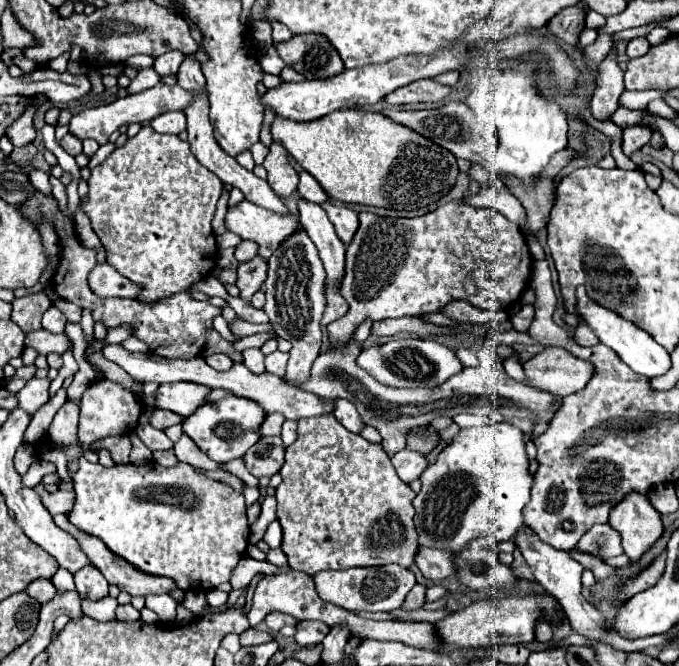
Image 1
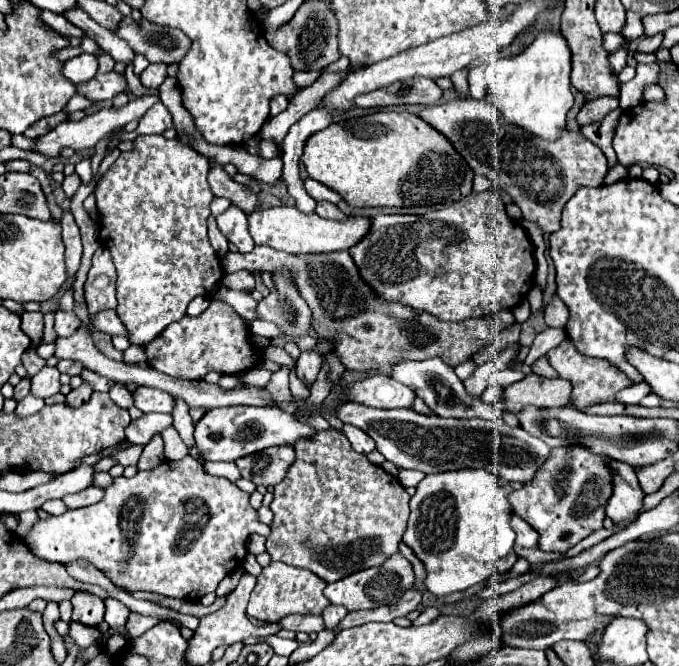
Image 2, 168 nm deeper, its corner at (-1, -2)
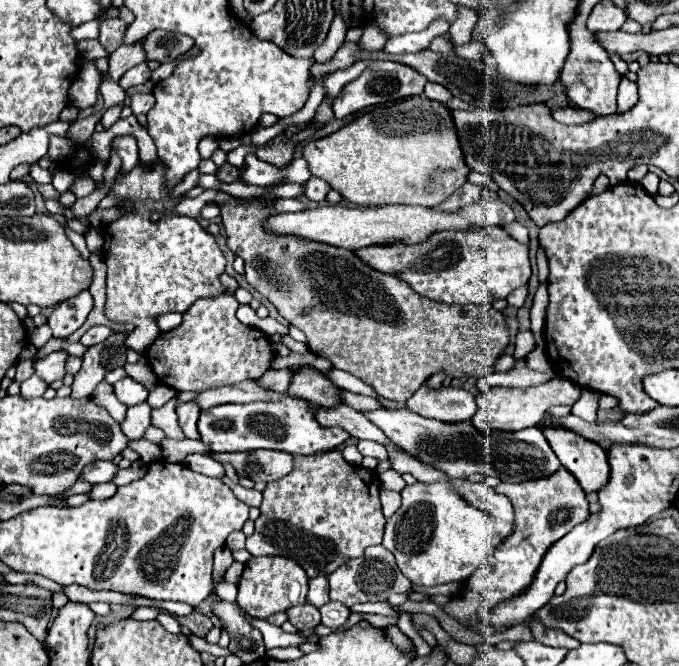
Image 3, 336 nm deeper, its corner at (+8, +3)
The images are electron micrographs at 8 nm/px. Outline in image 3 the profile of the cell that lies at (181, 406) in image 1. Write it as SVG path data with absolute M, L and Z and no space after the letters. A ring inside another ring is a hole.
M129 376L123 378L123 380L119 380L119 382L115 382L115 384L113 384L113 390L115 390L117 400L123 402L125 406L141 404L141 402L147 400L147 394L149 394L149 390L147 390L143 384L131 380Z

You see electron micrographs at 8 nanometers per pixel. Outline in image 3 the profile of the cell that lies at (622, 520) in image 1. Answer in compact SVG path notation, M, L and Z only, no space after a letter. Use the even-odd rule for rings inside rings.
M547 416L543 418L539 428L561 464L575 476L575 480L585 492L597 492L601 486L607 484L607 454L599 444L583 438L569 428L555 424Z

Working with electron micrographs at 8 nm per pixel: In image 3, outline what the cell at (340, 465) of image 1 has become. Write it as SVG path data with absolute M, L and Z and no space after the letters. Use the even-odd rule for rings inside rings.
M329 450L313 456L295 456L295 468L287 476L269 482L263 492L261 514L255 520L255 532L247 538L245 550L251 556L287 556L295 560L309 578L317 574L331 574L335 568L345 564L349 558L363 554L367 546L381 544L385 518L379 502L379 480L371 470L361 466L351 466L343 460L339 450Z

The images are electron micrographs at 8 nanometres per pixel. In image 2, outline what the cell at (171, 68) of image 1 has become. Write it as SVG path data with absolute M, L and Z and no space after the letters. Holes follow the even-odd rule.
M160 63L148 65L148 69L140 75L142 85L144 85L144 87L150 87L150 89L158 89L158 87L164 83L164 79L168 77L166 69L168 69L168 65L160 65Z

